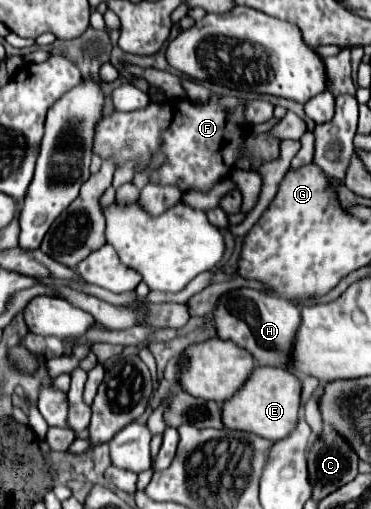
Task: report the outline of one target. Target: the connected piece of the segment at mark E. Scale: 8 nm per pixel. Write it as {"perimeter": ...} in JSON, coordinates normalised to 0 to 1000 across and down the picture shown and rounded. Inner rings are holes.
{"perimeter":[[[690,719],[690,731],[674,735],[674,747],[652,754],[652,762],[598,794],[598,833],[620,845],[685,849],[722,864],[771,861],[798,829],[803,829],[803,798],[809,798],[809,747],[760,727],[760,723],[706,723]]]}

